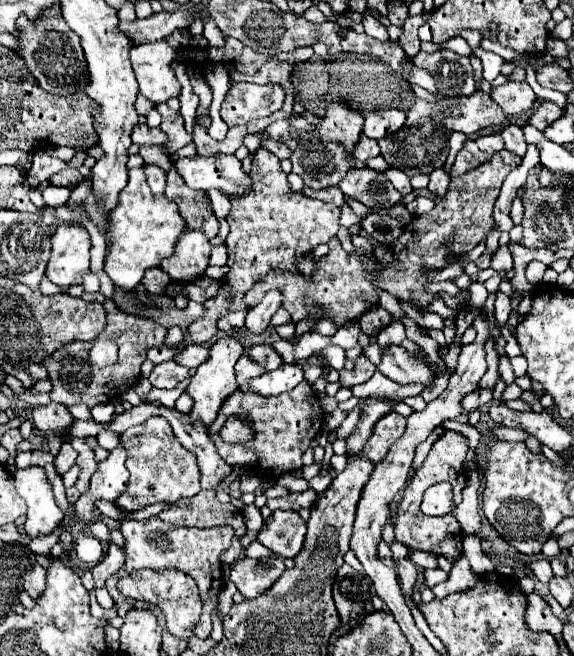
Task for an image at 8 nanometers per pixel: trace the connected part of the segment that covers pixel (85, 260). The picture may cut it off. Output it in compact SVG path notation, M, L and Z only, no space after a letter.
M60 224L50 238L52 256L46 268L48 278L60 288L76 284L90 272L90 234L78 224Z

